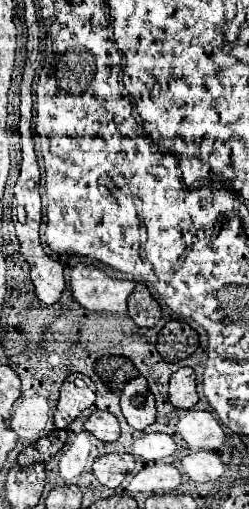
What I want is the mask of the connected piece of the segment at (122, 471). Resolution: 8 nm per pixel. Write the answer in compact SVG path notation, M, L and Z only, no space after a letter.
M109 453L93 463L93 475L105 485L105 487L119 487L121 481L133 471L135 459L129 453Z

